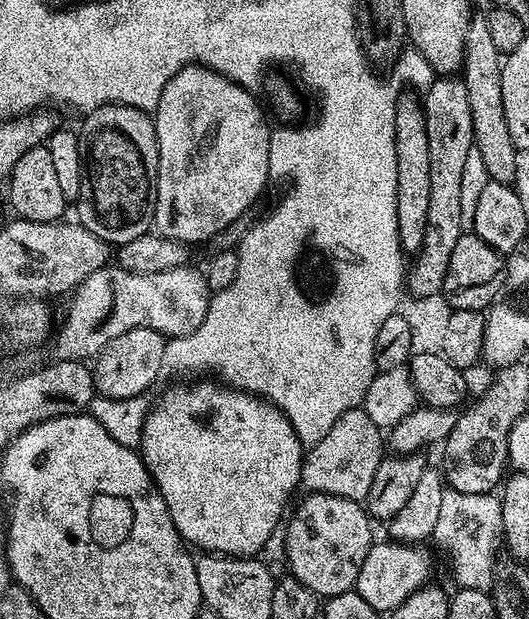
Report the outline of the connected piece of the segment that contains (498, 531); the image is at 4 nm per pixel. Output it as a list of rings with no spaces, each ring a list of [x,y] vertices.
[[[449,489],[444,493],[444,502],[440,505],[440,521],[436,521],[432,539],[446,550],[446,555],[454,566],[454,579],[458,587],[481,591],[493,588],[494,561],[499,554],[502,538],[501,504],[501,498],[494,493],[481,495]]]

